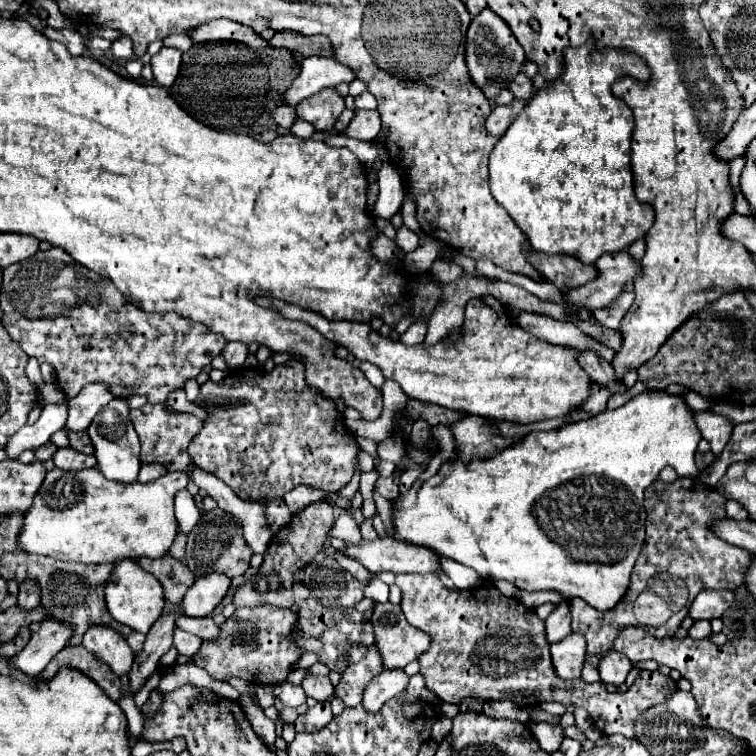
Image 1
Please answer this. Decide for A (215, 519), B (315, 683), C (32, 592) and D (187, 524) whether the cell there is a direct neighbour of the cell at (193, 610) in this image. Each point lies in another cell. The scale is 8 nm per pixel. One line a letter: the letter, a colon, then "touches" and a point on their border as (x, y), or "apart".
A: touches (217, 572)
B: apart
C: apart
D: apart

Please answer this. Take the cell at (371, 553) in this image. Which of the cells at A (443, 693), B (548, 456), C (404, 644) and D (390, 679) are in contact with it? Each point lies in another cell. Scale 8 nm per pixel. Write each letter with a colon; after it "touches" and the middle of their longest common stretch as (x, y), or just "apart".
A: touches (416, 573)
B: touches (416, 544)
C: apart
D: apart

